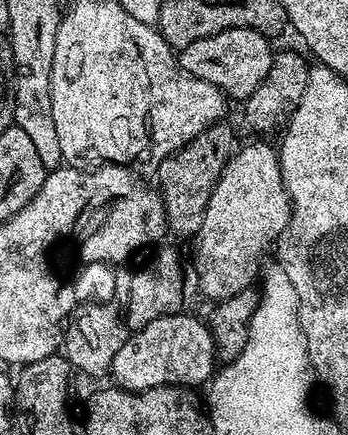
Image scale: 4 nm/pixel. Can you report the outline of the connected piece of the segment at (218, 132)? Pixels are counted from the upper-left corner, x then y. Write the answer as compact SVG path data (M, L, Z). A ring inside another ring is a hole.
M223 120L204 128L204 132L200 132L200 136L193 138L187 146L181 146L169 158L157 163L157 185L160 187L162 202L166 205L166 225L171 235L193 236L197 234L200 224L204 224L204 208L208 208L208 196L212 196L216 180L220 180L236 149L234 130L228 123Z

